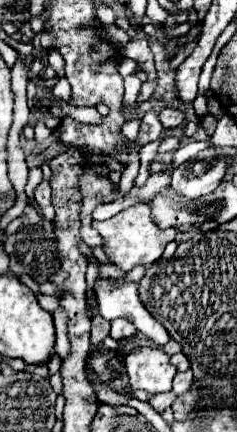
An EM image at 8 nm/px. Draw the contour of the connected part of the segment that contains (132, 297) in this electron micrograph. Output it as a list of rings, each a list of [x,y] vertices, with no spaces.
[[[97,277],[91,289],[97,295],[99,313],[107,321],[113,321],[117,317],[125,317],[125,319],[131,319],[135,323],[139,333],[153,339],[155,343],[165,345],[169,341],[167,329],[145,309],[143,301],[139,297],[137,283],[115,285],[113,279]]]

